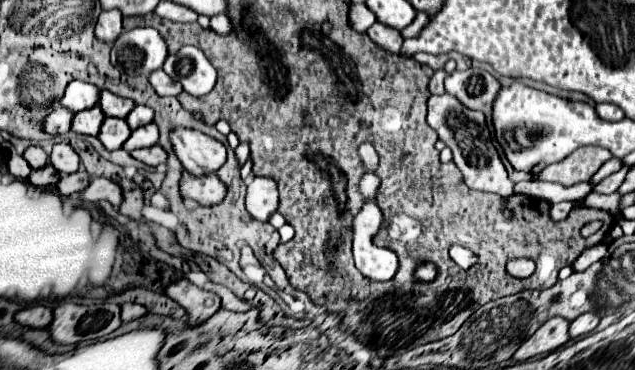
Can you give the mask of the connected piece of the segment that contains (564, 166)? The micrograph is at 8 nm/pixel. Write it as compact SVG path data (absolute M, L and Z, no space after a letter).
M581 147L569 157L565 157L563 161L545 167L539 173L539 179L555 181L565 187L581 183L581 181L589 181L599 171L599 167L611 157L613 155L603 147Z

